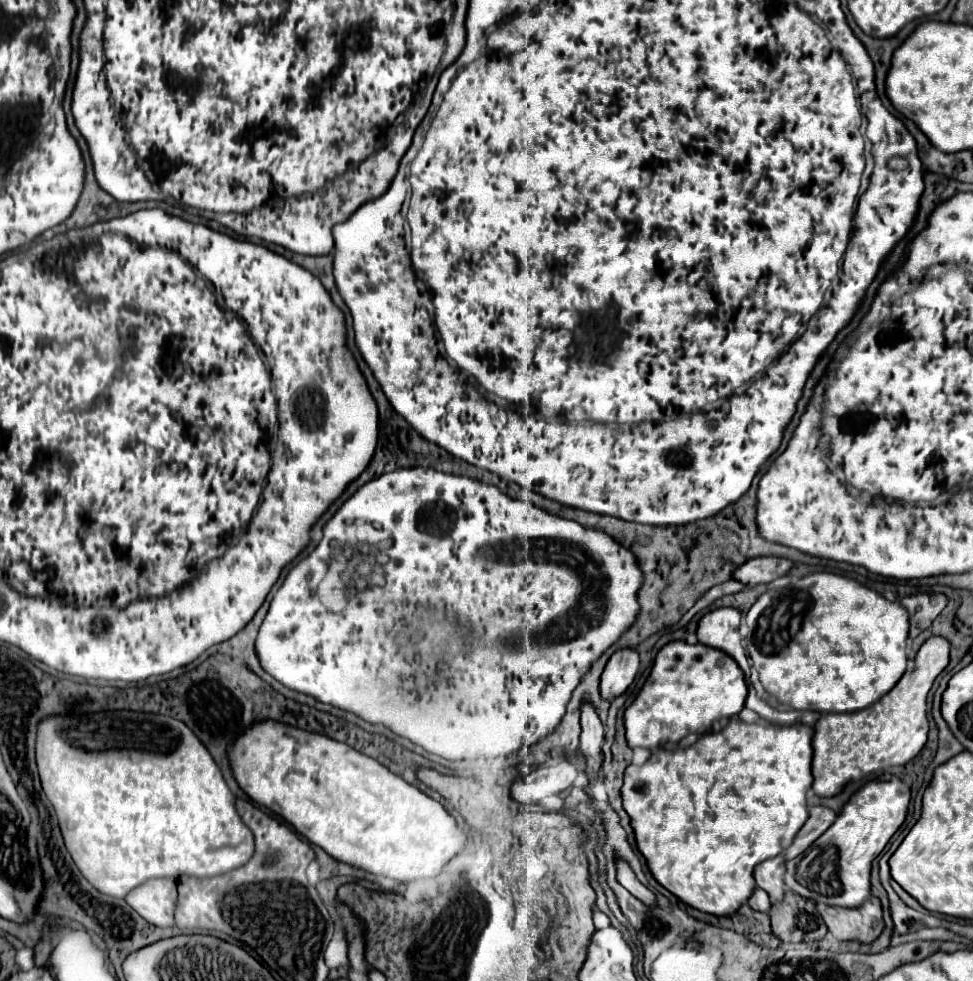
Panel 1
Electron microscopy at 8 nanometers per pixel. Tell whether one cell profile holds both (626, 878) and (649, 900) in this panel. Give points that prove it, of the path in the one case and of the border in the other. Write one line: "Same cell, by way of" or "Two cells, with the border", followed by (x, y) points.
Same cell, by way of (638, 890)

